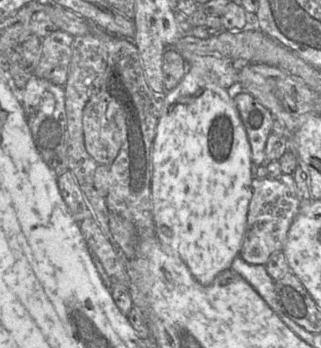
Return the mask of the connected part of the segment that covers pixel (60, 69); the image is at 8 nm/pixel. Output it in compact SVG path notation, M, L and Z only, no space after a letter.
M60 29L45 36L34 75L64 87L69 76L73 41L73 35Z

